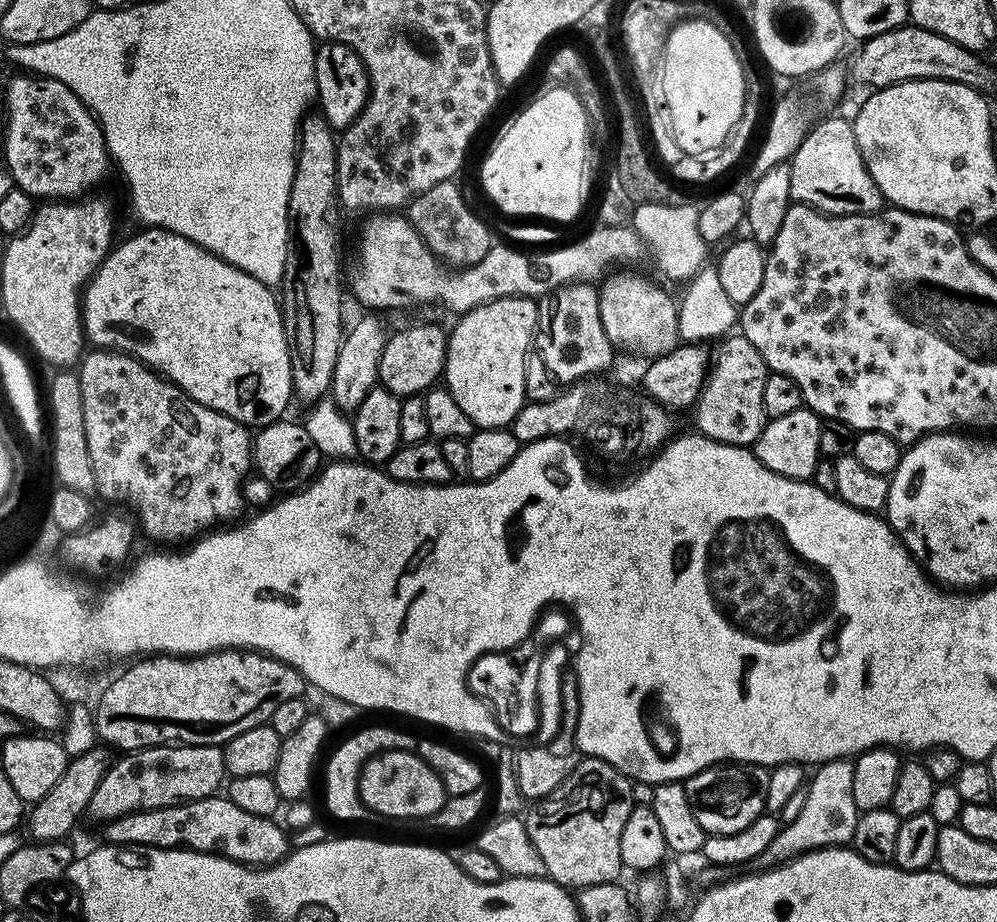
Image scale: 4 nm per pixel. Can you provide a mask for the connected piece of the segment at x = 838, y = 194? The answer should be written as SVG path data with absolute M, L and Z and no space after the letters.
M832 116L829 120L813 123L804 141L790 157L790 194L797 204L808 204L829 216L867 216L881 211L885 207L884 195L878 190L862 154L858 150L856 135L852 129L852 120L843 120L840 116Z

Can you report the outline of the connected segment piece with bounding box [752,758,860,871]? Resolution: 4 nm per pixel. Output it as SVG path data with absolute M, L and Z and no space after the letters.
M848 758L828 760L819 765L812 780L805 787L805 800L796 820L785 823L770 842L766 850L753 860L757 871L774 868L788 860L797 858L805 852L820 848L843 847L849 845L855 834L860 811L854 802L853 779L854 762Z

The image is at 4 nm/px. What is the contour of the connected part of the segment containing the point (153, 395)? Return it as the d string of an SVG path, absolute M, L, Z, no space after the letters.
M92 350L87 356L79 361L78 375L96 492L120 504L133 504L143 535L145 532L152 540L165 540L168 546L175 545L175 540L191 542L217 526L235 521L244 508L244 479L248 468L250 472L253 467L253 433L234 418L199 404L135 356L111 350Z

